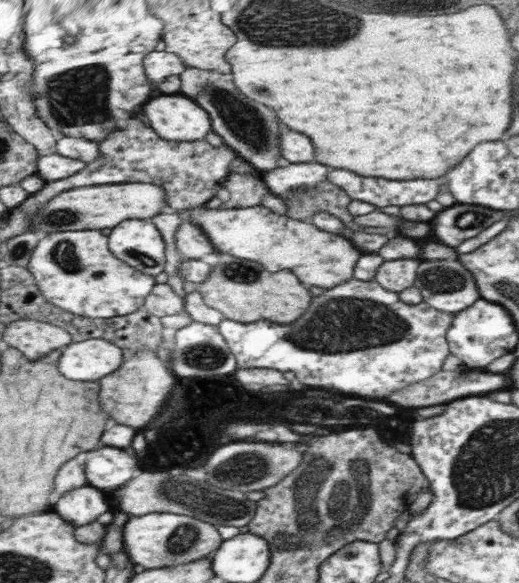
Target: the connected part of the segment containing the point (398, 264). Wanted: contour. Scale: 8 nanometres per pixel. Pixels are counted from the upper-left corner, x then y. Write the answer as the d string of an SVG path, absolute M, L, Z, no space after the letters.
M412 258L390 260L380 266L374 279L385 289L400 294L405 288L412 286L416 278L416 268L418 268L418 260L412 260Z

